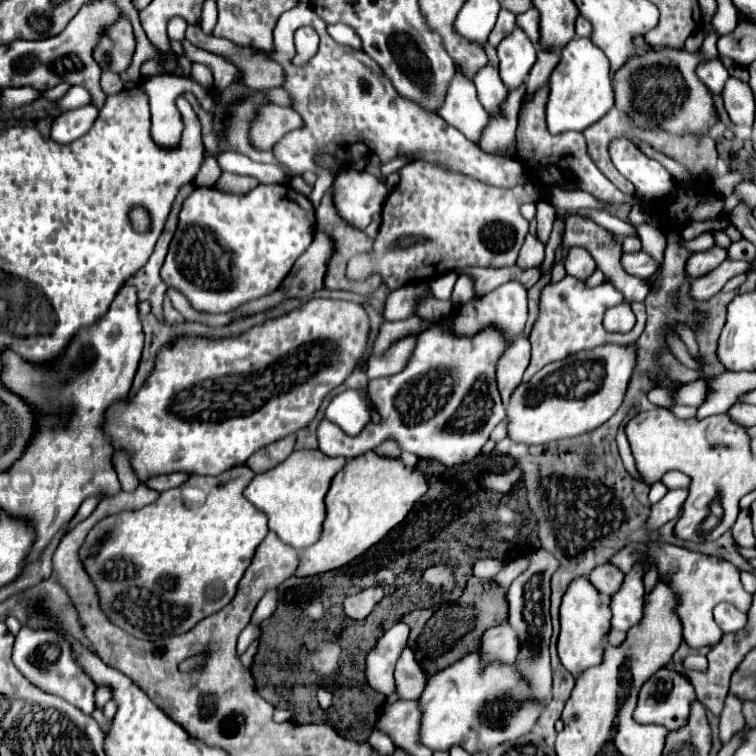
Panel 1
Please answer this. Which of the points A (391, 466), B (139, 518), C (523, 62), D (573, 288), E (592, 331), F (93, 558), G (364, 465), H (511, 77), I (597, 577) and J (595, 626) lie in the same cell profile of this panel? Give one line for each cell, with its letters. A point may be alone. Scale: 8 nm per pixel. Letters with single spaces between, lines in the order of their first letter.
A G
B F
C H
D E
I
J

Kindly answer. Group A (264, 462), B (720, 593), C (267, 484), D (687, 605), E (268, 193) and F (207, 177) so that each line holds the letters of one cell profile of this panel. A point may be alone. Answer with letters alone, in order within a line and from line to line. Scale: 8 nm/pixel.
A
B D
C
E
F

